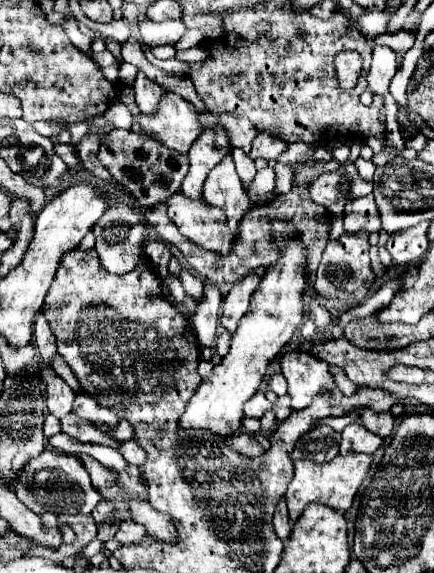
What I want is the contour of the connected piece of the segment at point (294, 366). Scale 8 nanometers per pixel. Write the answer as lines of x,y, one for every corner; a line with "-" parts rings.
286,352
280,358
280,366
288,380
288,394
292,396
294,410
304,410
322,388
334,388
328,364
312,358
308,352

